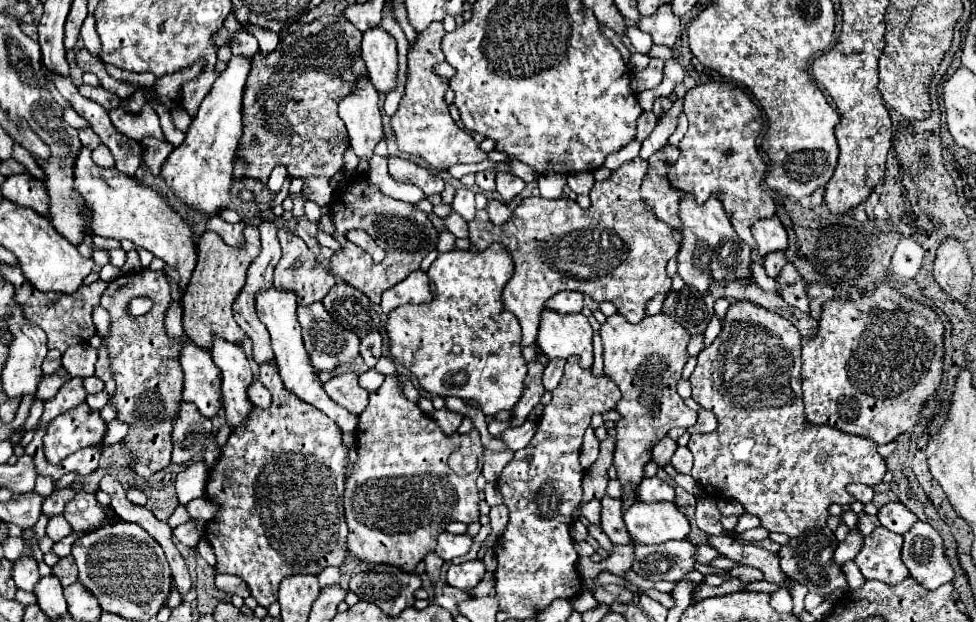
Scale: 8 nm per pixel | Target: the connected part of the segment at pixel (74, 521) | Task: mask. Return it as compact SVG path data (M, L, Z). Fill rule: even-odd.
M78 490L76 496L66 504L64 518L70 522L70 526L76 532L90 532L90 530L96 530L96 528L104 526L110 518L108 516L110 512L112 512L112 518L120 520L114 510L110 510L108 506L104 506L96 500L96 494Z

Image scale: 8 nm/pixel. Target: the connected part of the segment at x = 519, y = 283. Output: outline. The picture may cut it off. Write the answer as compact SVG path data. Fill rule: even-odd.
M634 158L630 162L624 162L606 180L594 182L594 188L590 192L592 206L588 210L582 210L570 198L546 200L542 196L532 196L524 198L522 204L512 212L512 218L502 226L492 224L486 210L478 210L476 218L468 222L472 250L482 250L484 246L502 242L514 258L514 274L502 292L502 302L504 308L508 308L508 312L512 312L522 326L522 346L536 342L540 310L556 292L576 290L588 294L596 302L610 300L628 322L640 322L646 316L648 302L656 294L670 292L672 280L666 274L666 262L676 256L680 240L676 236L676 230L668 228L668 224L664 224L662 220L656 220L656 216L652 216L652 212L644 208L644 200L640 200L640 182L646 174L646 166L646 160Z

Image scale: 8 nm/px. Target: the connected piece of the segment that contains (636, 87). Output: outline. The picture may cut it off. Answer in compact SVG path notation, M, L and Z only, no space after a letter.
M651 58L648 66L642 72L636 72L631 77L630 87L634 94L648 90L648 88L656 88L664 78L664 61Z

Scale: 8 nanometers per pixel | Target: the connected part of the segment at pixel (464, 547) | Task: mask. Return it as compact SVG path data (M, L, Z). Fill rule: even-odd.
M442 532L438 536L438 544L436 544L436 554L444 560L450 562L456 556L464 556L470 552L474 544L474 538L468 534L450 534L450 532Z

